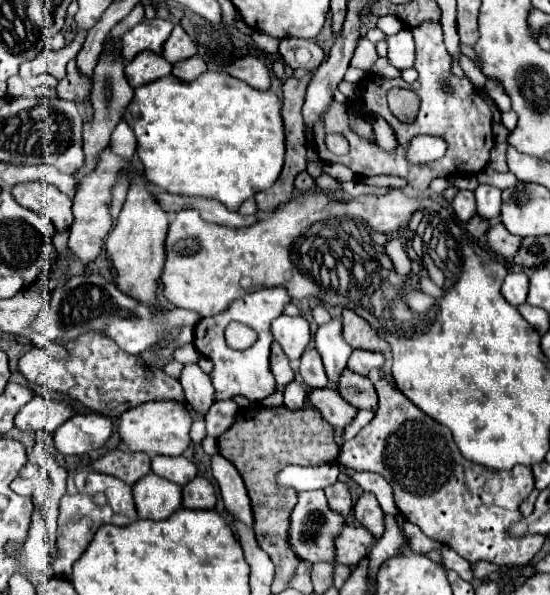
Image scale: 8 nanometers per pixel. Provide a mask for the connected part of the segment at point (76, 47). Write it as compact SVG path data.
M77 30L73 42L69 42L69 44L67 44L65 48L61 48L59 52L53 52L51 48L43 50L35 60L21 64L19 76L21 76L21 78L31 78L31 76L37 76L37 74L51 74L51 76L55 76L57 80L63 80L65 74L67 74L65 66L67 66L67 62L69 62L71 58L75 58L77 52L81 50L85 36L87 36L87 32Z

